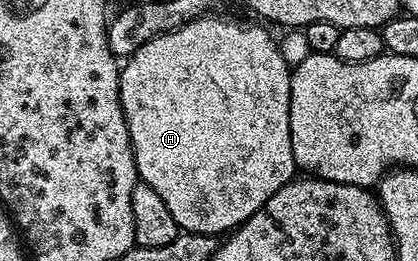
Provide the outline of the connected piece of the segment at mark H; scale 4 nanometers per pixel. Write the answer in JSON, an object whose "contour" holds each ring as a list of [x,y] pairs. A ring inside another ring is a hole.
{"contour":[[[211,17],[195,18],[177,30],[155,35],[153,39],[143,43],[133,55],[124,59],[123,65],[120,67],[121,107],[125,113],[129,139],[133,145],[138,179],[147,183],[151,188],[155,188],[155,192],[159,192],[163,204],[167,204],[171,216],[175,216],[175,224],[182,231],[190,234],[221,236],[226,232],[236,230],[248,218],[255,216],[255,212],[259,212],[259,208],[263,208],[263,204],[267,204],[267,200],[271,200],[271,196],[275,196],[275,192],[279,192],[279,188],[294,181],[298,169],[295,164],[295,152],[291,152],[291,120],[289,119],[291,68],[283,60],[278,39],[272,38],[264,30],[264,28],[266,29],[264,25],[261,25],[262,27],[252,26],[249,22],[236,22],[233,18]]]}

